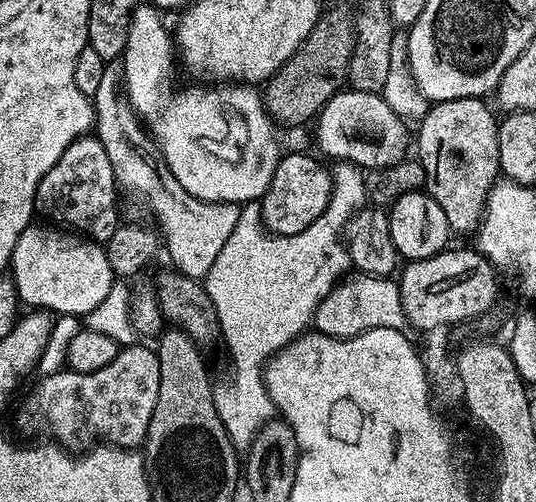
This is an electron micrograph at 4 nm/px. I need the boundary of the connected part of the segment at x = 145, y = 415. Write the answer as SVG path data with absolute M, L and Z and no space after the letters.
M135 343L129 344L125 347L119 348L118 354L106 367L102 367L98 371L92 371L90 374L80 374L71 371L59 371L57 373L45 374L41 379L42 382L27 395L22 401L22 406L18 409L18 425L26 433L51 433L53 440L59 446L65 447L67 450L75 451L82 445L82 433L91 433L94 437L99 437L99 442L108 445L117 445L119 449L134 449L141 446L146 439L146 432L148 431L148 423L152 419L152 407L156 407L156 395L160 395L160 359L157 352L153 348L145 349L145 344Z

